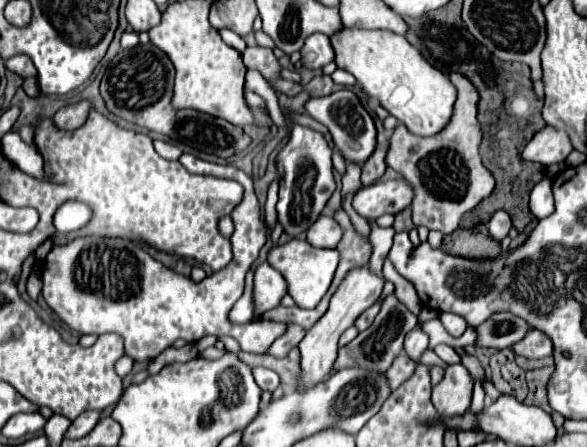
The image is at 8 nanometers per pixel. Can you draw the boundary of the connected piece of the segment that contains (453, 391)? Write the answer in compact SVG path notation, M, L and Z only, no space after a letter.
M447 365L445 377L433 387L433 405L439 415L459 415L471 403L473 379L463 365Z

